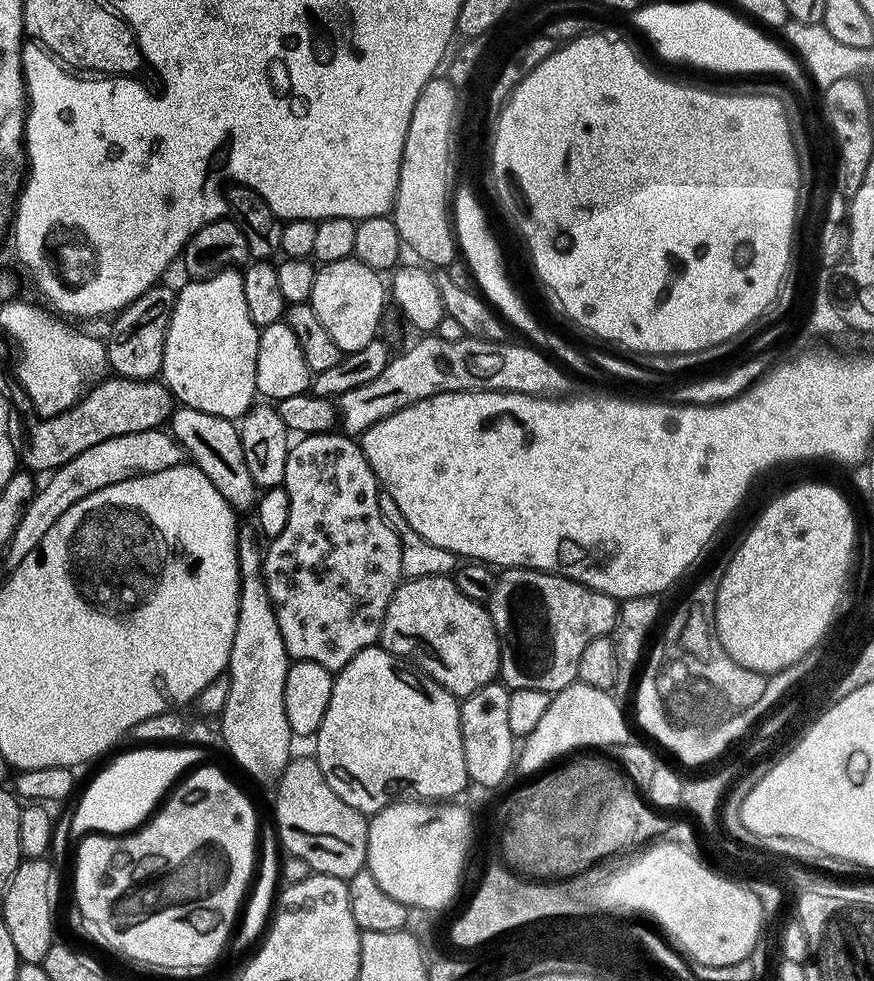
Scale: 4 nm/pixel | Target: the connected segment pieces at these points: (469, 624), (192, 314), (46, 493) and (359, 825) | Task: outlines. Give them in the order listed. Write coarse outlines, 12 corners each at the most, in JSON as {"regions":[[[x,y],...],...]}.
{"regions":[[[405,579],[379,643],[457,698],[500,674],[493,613]],[[240,272],[189,279],[163,383],[235,421],[257,399],[260,329]],[[168,430],[106,438],[55,469],[3,549],[11,574],[94,490],[170,470]],[[315,757],[276,789],[284,852],[351,880],[368,863],[368,818]]]}

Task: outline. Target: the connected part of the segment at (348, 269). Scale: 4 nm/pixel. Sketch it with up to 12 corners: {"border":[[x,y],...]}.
{"border":[[355,258],[317,271],[310,303],[341,353],[377,339],[386,284]]}

